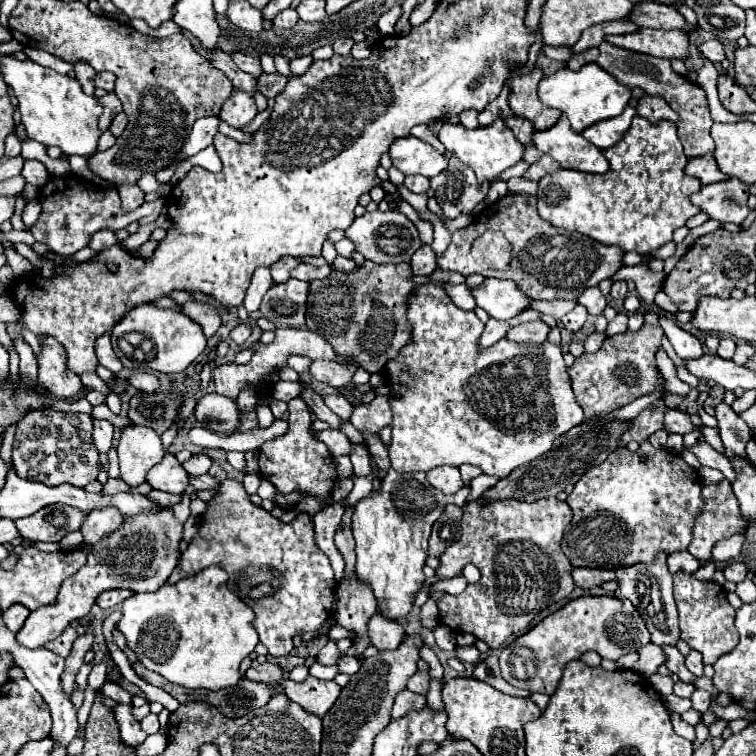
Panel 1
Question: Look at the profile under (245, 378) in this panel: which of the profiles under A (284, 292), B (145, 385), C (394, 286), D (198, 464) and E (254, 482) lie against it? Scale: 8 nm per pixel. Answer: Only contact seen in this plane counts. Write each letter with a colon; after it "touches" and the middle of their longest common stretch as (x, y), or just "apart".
A: touches (288, 327)
B: apart
C: touches (325, 339)
D: apart
E: apart

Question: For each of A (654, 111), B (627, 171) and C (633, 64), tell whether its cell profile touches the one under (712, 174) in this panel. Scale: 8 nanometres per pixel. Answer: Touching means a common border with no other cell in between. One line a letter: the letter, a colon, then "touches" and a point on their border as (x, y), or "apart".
A: apart
B: touches (691, 175)
C: touches (700, 156)

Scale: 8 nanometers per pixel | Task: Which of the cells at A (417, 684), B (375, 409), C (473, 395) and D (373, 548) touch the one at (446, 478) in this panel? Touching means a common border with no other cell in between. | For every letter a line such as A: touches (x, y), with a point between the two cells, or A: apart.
A: apart
B: apart
C: touches (443, 465)
D: touches (433, 485)

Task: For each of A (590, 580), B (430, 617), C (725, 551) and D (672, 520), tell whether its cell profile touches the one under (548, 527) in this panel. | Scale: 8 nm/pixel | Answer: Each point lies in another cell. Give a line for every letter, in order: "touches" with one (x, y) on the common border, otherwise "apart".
A: touches (572, 577)
B: touches (437, 611)
C: apart
D: touches (562, 536)

